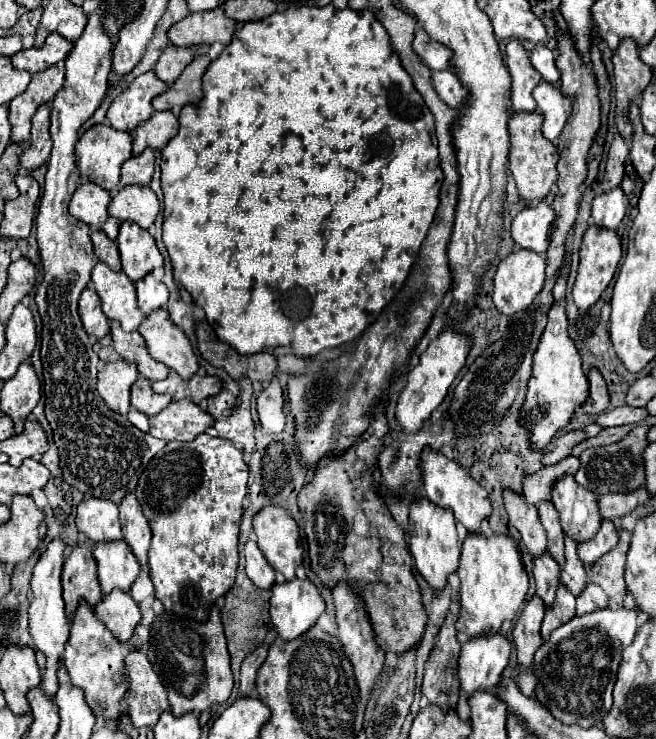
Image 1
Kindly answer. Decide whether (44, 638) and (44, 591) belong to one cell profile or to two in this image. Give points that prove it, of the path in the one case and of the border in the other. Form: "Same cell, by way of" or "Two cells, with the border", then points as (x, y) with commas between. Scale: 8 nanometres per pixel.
Same cell, by way of (51, 604)

